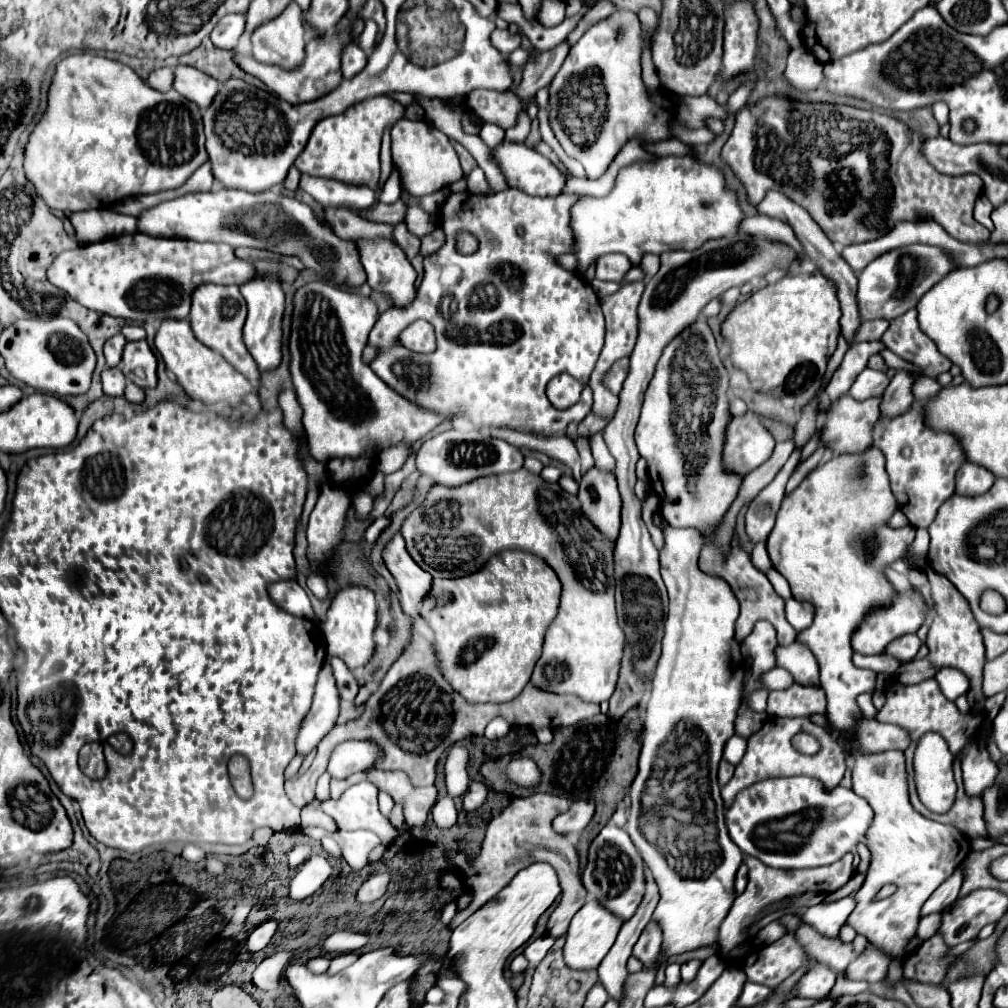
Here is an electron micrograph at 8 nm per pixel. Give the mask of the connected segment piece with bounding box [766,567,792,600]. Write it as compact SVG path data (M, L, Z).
M771 567L766 576L773 585L776 593L784 600L792 596L788 581L774 567Z

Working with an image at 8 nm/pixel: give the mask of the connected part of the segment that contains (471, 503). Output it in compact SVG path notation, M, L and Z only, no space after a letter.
M519 469L515 473L481 477L461 487L449 489L435 485L429 489L421 507L417 507L401 527L409 555L415 563L433 577L463 577L483 567L483 563L503 551L519 549L541 557L555 569L561 581L561 603L557 617L547 629L543 641L543 653L531 673L531 685L537 689L549 689L551 693L573 693L583 701L601 703L613 695L619 663L623 655L623 631L617 625L615 611L615 581L613 581L613 551L605 545L601 533L581 515L581 505L575 495L565 493L557 483L547 483L539 475Z

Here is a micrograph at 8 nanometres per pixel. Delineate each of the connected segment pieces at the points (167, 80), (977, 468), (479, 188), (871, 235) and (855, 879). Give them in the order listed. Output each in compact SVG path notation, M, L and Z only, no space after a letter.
M161 67L161 69L155 69L147 83L157 89L157 91L169 91L173 87L173 69L171 67Z
M965 461L965 465L961 465L961 469L957 471L955 493L963 497L975 497L985 493L993 485L993 481L995 481L995 475L991 471L987 471L981 465Z
M473 169L471 175L467 177L467 185L469 185L469 193L479 193L481 195L489 195L489 193L495 193L491 187L489 187L489 181L483 173L483 169Z
M767 97L761 99L759 103L751 105L751 107L743 107L737 115L735 115L735 127L731 131L731 137L727 139L727 143L721 149L721 159L731 167L731 171L741 179L745 191L747 191L747 199L751 205L761 203L761 199L765 197L767 191L781 191L783 195L787 195L789 199L793 199L795 203L799 203L803 209L809 211L809 215L819 223L819 227L825 231L825 235L831 241L837 241L841 245L851 245L851 243L865 243L865 241L873 241L885 233L889 233L889 229L893 229L897 223L901 221L921 221L921 219L931 219L937 221L943 229L947 229L947 233L959 241L965 243L987 243L991 237L991 231L987 231L981 223L977 223L973 219L973 207L975 201L979 199L979 195L983 193L983 181L979 175L975 173L967 173L961 177L953 177L953 175L943 175L939 173L933 165L929 165L929 161L925 161L925 157L921 155L921 141L923 137L915 131L911 131L907 125L899 123L897 119L889 117L889 115L881 115L881 113L873 113L873 111L859 111L853 107L831 107L831 105L811 105L811 103L793 103L787 101L783 97Z
M855 873L855 875L847 881L847 885L841 887L841 891L837 891L837 893L829 893L829 895L825 897L825 901L835 901L835 899L841 899L841 897L845 897L845 895L857 893L857 889L861 889L863 881L865 881L865 873Z

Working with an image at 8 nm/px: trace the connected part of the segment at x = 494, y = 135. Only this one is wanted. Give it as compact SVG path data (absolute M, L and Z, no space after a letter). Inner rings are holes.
M483 123L481 131L479 131L479 137L489 145L489 147L495 147L497 143L503 141L505 137L505 129L495 125L495 123Z

